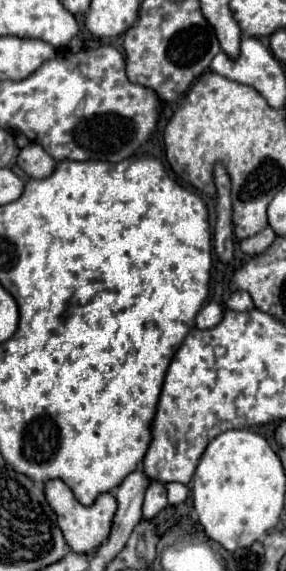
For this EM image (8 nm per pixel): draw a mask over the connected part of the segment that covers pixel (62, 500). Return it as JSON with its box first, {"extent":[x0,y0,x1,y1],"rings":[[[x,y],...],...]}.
{"extent":[46,479,118,555],"rings":[[[60,479],[46,483],[46,499],[58,515],[58,527],[62,529],[70,549],[78,551],[78,555],[94,555],[94,551],[98,551],[98,543],[102,543],[106,535],[110,535],[110,523],[114,521],[114,511],[118,509],[116,499],[110,493],[102,493],[92,507],[84,507],[74,499],[70,487]]]}

